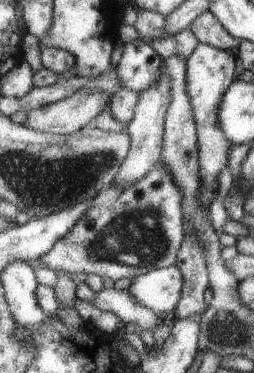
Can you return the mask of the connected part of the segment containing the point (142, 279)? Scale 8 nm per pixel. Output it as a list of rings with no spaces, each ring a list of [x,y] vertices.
[[[172,265],[133,279],[129,290],[143,305],[164,316],[178,308],[184,285],[184,273]]]

